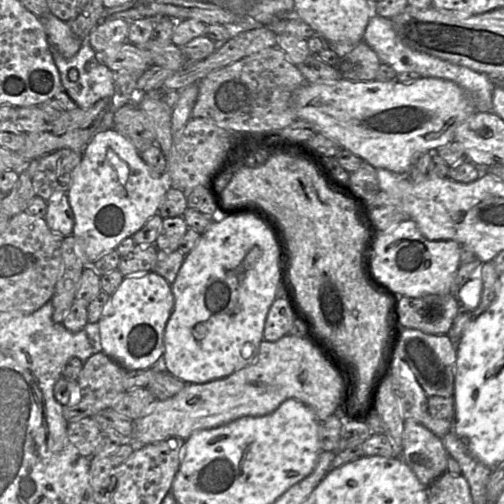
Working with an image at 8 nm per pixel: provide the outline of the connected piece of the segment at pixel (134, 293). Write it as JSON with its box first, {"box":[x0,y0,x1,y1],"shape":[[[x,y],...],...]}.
{"box":[97,271,174,371],"shape":[[[147,271],[124,277],[110,295],[106,310],[97,322],[100,352],[114,360],[126,371],[161,367],[164,335],[174,309],[174,294],[161,275]]]}

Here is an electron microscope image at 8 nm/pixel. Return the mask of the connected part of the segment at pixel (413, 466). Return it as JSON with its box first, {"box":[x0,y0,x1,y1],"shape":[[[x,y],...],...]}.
{"box":[400,420,449,486],"shape":[[[406,420],[400,457],[421,484],[429,486],[447,471],[449,455],[443,441],[414,420]]]}

